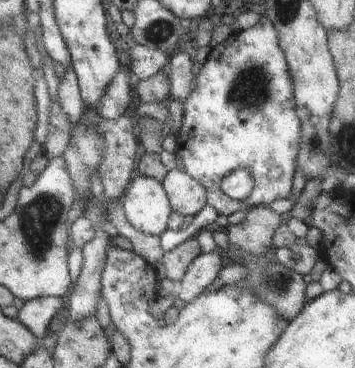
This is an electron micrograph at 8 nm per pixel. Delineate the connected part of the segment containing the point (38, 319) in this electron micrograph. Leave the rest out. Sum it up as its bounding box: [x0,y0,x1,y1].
[17,296,65,342]

